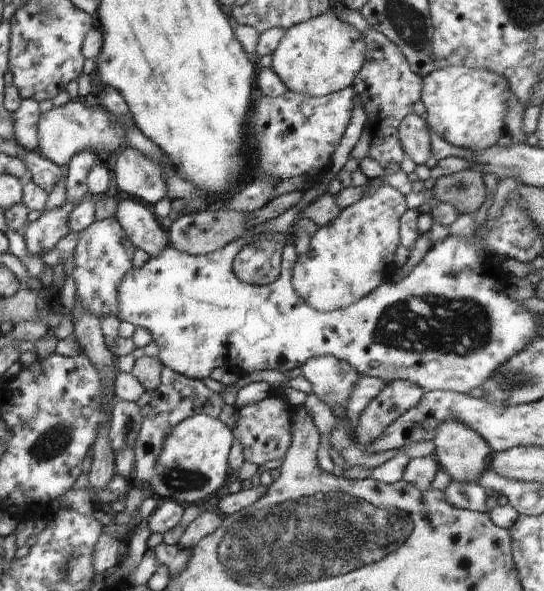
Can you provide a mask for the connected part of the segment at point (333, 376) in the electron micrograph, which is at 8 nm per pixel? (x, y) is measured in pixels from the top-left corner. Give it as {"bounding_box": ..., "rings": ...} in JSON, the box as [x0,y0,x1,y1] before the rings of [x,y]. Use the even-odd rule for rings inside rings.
{"bounding_box":[301,356,360,412],"rings":[[[316,356],[305,361],[304,365],[301,365],[301,375],[312,386],[311,393],[314,393],[322,403],[328,405],[332,412],[335,407],[346,407],[352,388],[360,377],[359,373],[347,361],[340,361],[332,356]]]}

